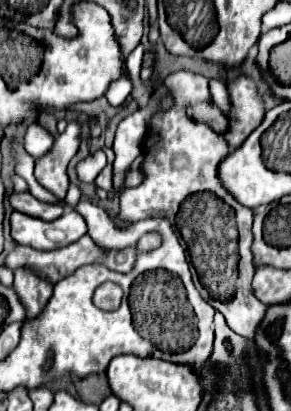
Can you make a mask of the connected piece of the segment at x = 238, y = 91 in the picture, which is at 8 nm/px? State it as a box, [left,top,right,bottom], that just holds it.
[224,78,264,150]

